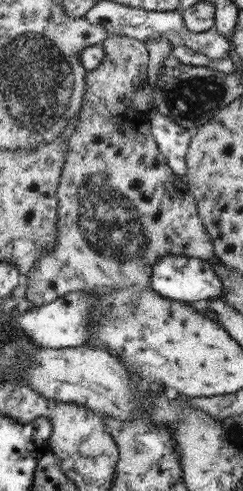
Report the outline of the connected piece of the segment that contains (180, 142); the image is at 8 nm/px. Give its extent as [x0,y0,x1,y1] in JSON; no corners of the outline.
[146,110,192,179]

